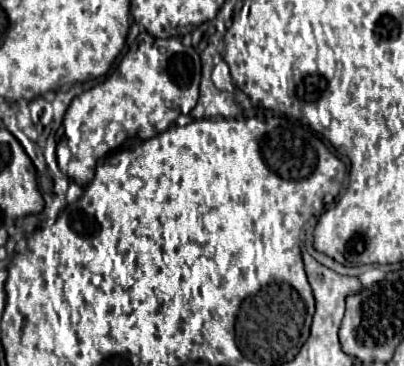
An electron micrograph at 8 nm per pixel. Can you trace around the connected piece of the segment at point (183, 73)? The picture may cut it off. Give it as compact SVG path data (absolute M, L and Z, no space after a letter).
M141 33L119 63L119 67L105 81L97 83L89 91L83 91L71 101L64 115L63 133L59 133L58 129L55 134L58 166L71 181L83 187L89 185L91 177L95 175L97 159L119 149L131 137L149 139L163 133L169 125L175 123L179 115L189 115L189 111L195 107L201 79L201 61L197 51L193 47L183 47L183 43L177 37L171 37L169 43L165 43L165 49L167 53L161 51L159 41L155 37L151 37L149 33Z

